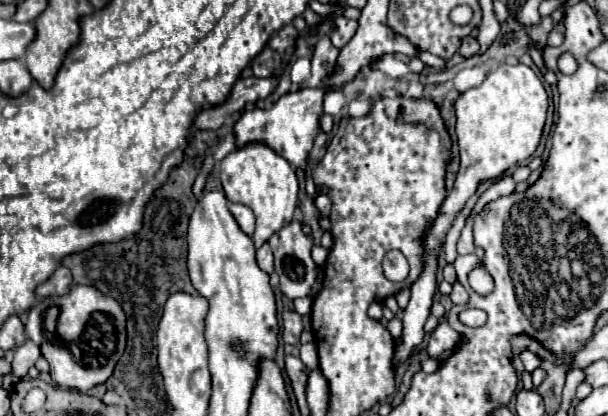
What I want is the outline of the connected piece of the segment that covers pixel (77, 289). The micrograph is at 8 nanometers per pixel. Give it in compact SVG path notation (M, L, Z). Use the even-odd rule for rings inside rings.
M74 285L64 297L44 297L30 309L24 329L50 363L52 381L64 389L82 393L112 375L126 345L126 317L122 307L90 285Z

